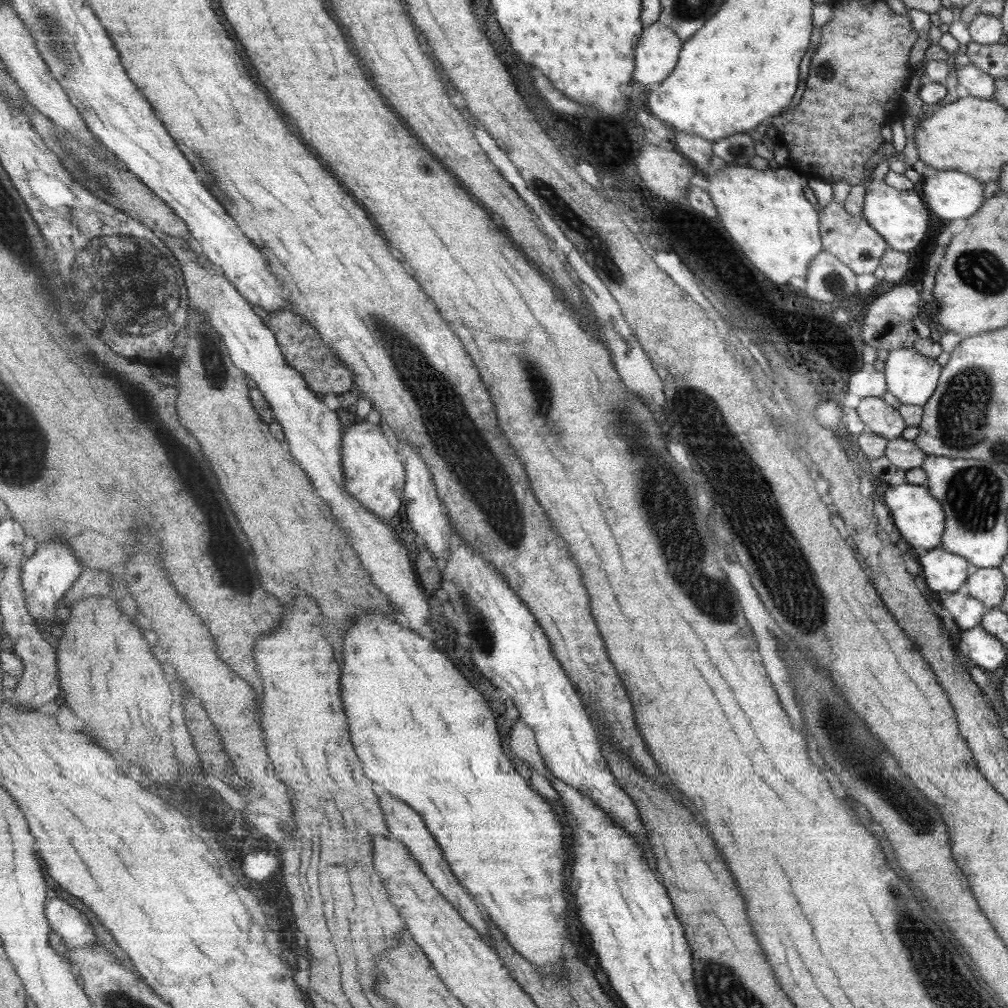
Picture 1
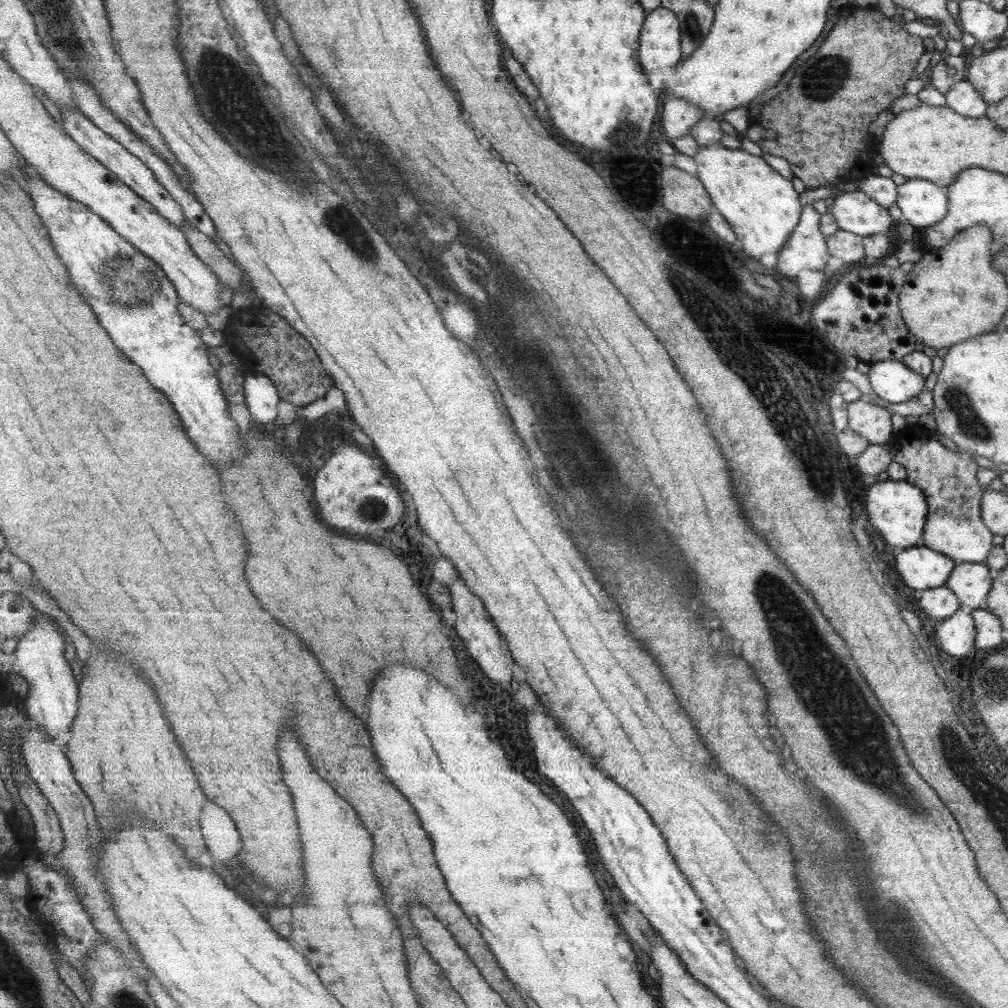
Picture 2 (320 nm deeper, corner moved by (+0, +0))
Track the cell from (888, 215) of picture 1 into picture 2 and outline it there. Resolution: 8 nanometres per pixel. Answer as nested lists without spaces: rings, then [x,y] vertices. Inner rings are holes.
[[[857,190],[837,195],[826,212],[833,217],[838,230],[861,238],[875,235],[889,237],[896,224],[890,221],[887,208],[881,208]]]

